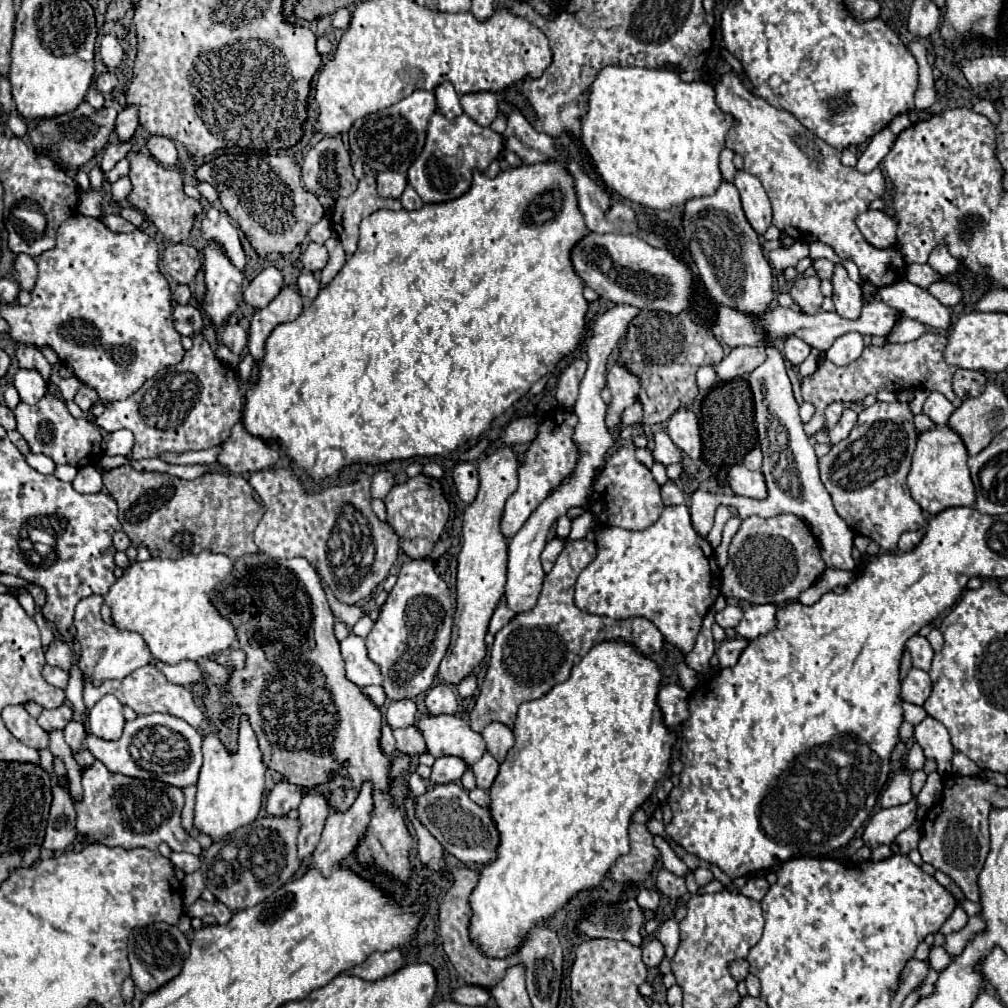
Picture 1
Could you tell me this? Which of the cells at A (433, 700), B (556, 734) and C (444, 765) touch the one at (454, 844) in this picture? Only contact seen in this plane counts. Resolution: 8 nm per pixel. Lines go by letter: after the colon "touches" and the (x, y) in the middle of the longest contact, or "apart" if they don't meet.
A: apart
B: touches (499, 839)
C: touches (444, 783)

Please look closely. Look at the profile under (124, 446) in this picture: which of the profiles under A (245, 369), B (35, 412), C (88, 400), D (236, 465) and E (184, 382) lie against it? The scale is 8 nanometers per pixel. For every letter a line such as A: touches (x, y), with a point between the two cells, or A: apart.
A: apart
B: touches (101, 445)
C: apart
D: apart
E: touches (128, 430)

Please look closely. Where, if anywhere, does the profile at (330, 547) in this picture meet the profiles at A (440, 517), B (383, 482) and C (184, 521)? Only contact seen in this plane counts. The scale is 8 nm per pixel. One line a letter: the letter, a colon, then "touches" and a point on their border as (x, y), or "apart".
A: touches (396, 534)
B: touches (370, 488)
C: touches (262, 515)

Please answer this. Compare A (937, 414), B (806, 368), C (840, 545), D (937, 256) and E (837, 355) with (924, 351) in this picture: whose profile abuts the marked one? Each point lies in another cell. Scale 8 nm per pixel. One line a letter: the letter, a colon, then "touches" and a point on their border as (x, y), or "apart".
A: touches (945, 397)
B: touches (812, 373)
C: touches (805, 432)
D: apart
E: touches (849, 362)

